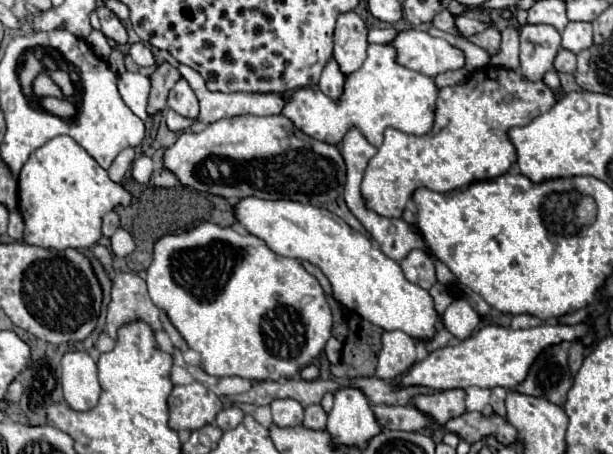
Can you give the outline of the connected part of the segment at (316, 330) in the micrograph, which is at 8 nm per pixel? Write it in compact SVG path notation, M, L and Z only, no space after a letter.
M202 222L202 226L194 226L194 230L186 230L186 234L168 234L168 236L162 236L154 244L154 258L152 258L152 264L148 266L146 284L148 284L148 294L150 294L152 302L160 310L164 310L168 314L170 322L178 328L178 332L188 342L188 346L192 350L196 350L196 352L202 354L202 368L210 376L218 376L218 378L222 378L222 376L242 376L242 378L248 378L248 380L292 378L304 366L312 364L314 358L318 358L318 354L324 350L328 338L332 336L330 334L330 330L332 330L332 312L330 312L330 306L326 302L324 290L318 284L318 280L312 274L308 274L298 260L274 254L266 246L266 242L260 240L258 236L252 236L252 234L242 236L242 234L234 232L232 228L222 228L222 226L216 226L212 222Z

